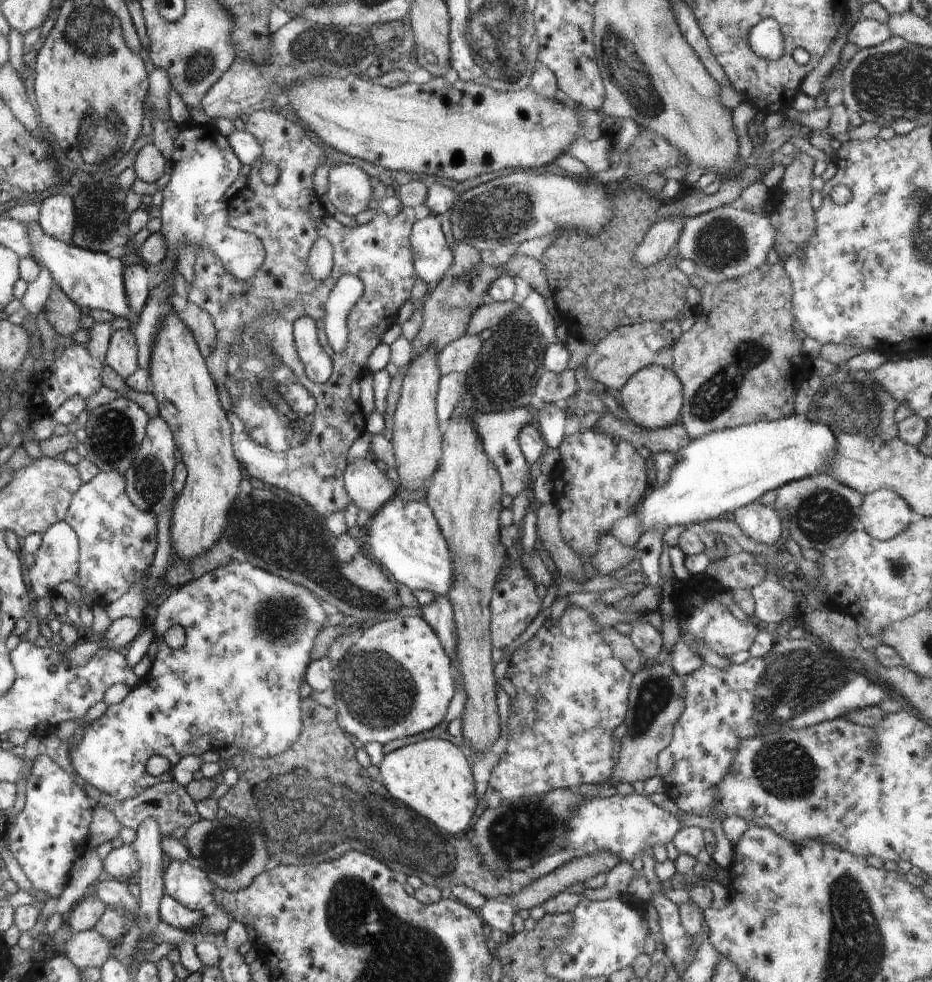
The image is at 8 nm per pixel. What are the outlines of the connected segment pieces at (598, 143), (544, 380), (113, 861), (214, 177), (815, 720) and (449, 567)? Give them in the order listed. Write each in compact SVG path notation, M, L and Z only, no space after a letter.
M602 135L598 140L589 141L582 136L576 139L567 151L569 154L583 162L591 174L604 172L611 167L611 142L613 139Z
M567 368L558 374L544 371L533 394L542 402L562 407L565 400L568 400L577 390L574 370Z
M132 843L113 848L103 860L104 877L116 880L135 879L140 865Z
M196 124L195 127L190 127L188 129L177 129L178 135L174 140L174 149L171 160L169 162L169 178L166 186L162 189L163 194L163 203L161 205L161 229L159 230L162 233L162 236L165 238L166 245L166 256L174 256L173 258L177 261L177 256L183 247L189 245L190 247L196 248L196 252L200 249L210 249L214 254L220 259L222 266L231 274L234 275L234 278L238 281L247 281L250 280L262 266L262 263L265 259L265 248L263 247L260 239L252 233L244 232L235 228L232 228L228 222L228 201L224 200L224 193L230 185L238 178L242 164L239 161L239 158L234 154L228 139L218 131L216 125L209 124Z
M786 636L780 639L775 639L771 650L766 652L766 654L762 657L754 657L750 655L745 662L740 664L730 663L723 669L704 663L699 669L685 675L683 677L685 698L684 710L673 728L673 737L670 744L666 748L663 748L657 756L657 775L660 776L664 782L668 804L672 808L678 808L680 811L686 812L686 814L708 816L712 813L711 809L713 808L713 803L715 802L715 789L717 788L718 783L731 771L731 766L733 765L735 755L737 754L740 743L743 740L751 739L756 735L765 735L786 729L802 730L805 728L810 728L811 726L816 726L824 721L844 717L847 713L852 711L867 709L871 706L878 706L880 702L884 702L884 700L890 699L891 697L896 698L896 695L891 692L890 688L882 686L881 683L870 681L870 679L866 677L863 672L854 670L854 666L856 666L856 664L846 658L842 658L842 656L838 656L833 650L825 649L825 645L815 639L810 637L794 639Z
M396 494L378 512L372 514L364 531L366 538L362 544L363 549L394 581L408 586L412 592L414 589L431 590L435 595L447 596L453 585L453 559L426 501L404 501Z

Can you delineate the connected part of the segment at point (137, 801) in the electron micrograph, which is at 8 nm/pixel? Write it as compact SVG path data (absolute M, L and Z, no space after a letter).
M174 780L158 782L150 788L145 789L137 797L128 801L112 801L108 808L116 815L116 818L128 828L137 830L142 821L152 817L158 821L159 829L163 837L174 837L185 842L186 831L201 819L198 814L196 803L190 798L185 786L178 784Z

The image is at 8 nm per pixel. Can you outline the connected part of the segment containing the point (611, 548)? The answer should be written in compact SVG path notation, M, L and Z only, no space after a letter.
M616 534L601 535L598 553L593 556L593 565L600 574L613 574L620 568L638 560L639 554L636 547L623 544Z

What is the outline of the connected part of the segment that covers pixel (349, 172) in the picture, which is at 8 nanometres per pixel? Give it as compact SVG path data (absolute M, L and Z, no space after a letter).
M335 165L329 170L328 191L324 200L331 210L356 216L367 210L368 201L373 196L370 179L370 176L356 165Z

